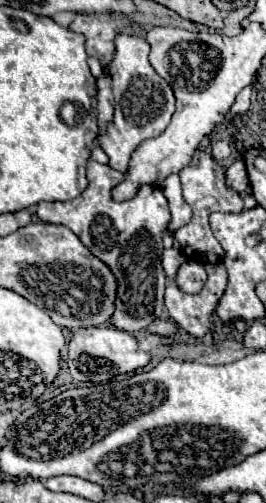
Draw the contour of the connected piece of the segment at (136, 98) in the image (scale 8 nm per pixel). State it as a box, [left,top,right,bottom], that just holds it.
[95,34,175,172]

